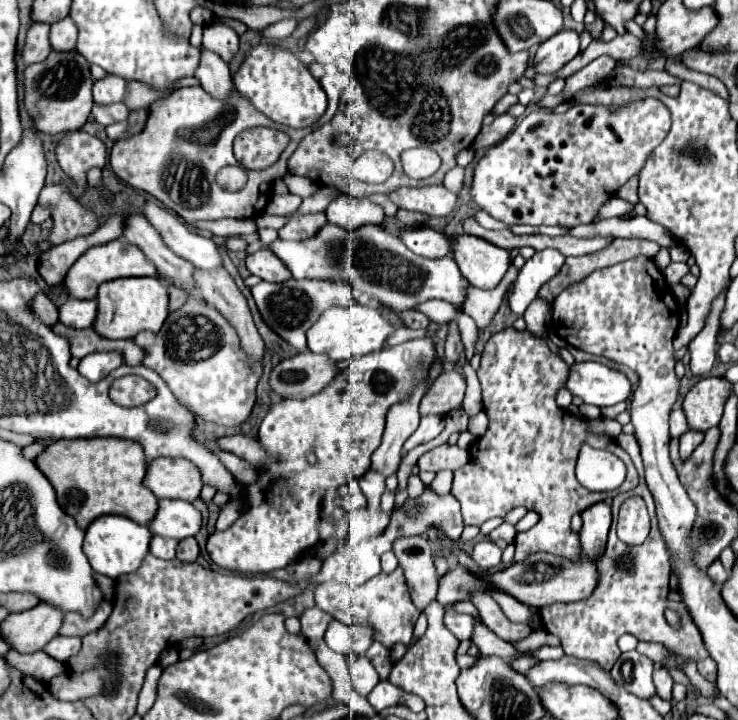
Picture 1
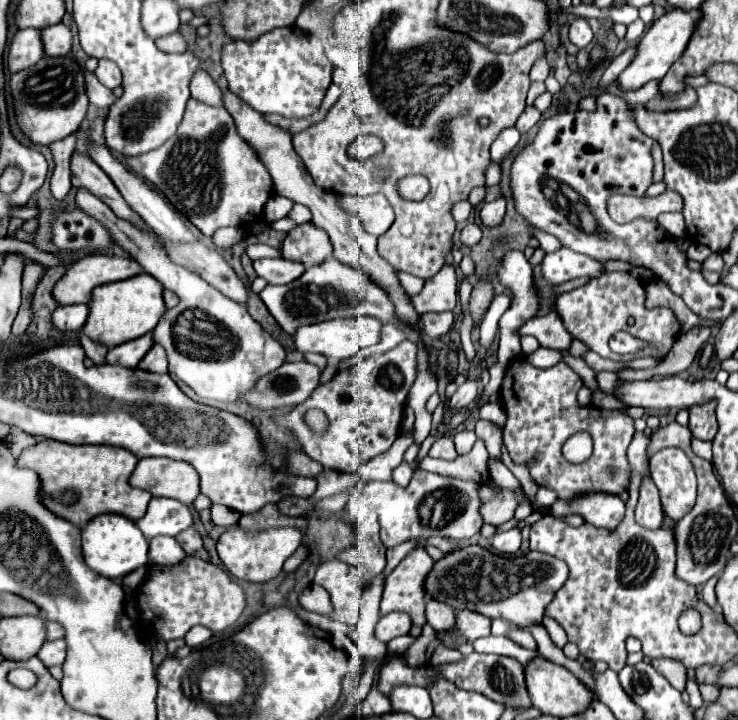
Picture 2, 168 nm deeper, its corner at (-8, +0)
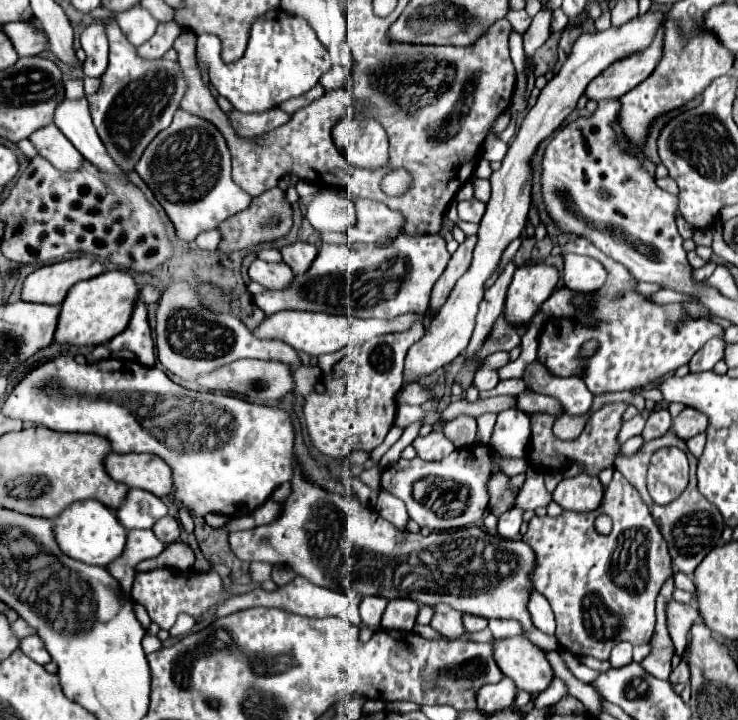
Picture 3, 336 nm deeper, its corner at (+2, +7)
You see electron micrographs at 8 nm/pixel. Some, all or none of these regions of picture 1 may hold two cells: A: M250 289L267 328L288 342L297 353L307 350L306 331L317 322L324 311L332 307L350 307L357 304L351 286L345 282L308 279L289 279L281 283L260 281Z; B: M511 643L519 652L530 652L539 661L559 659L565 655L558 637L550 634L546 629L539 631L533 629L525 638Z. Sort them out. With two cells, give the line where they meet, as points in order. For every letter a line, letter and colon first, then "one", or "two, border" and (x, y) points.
A: one
B: two, border (560, 645), (547, 644), (530, 652)

